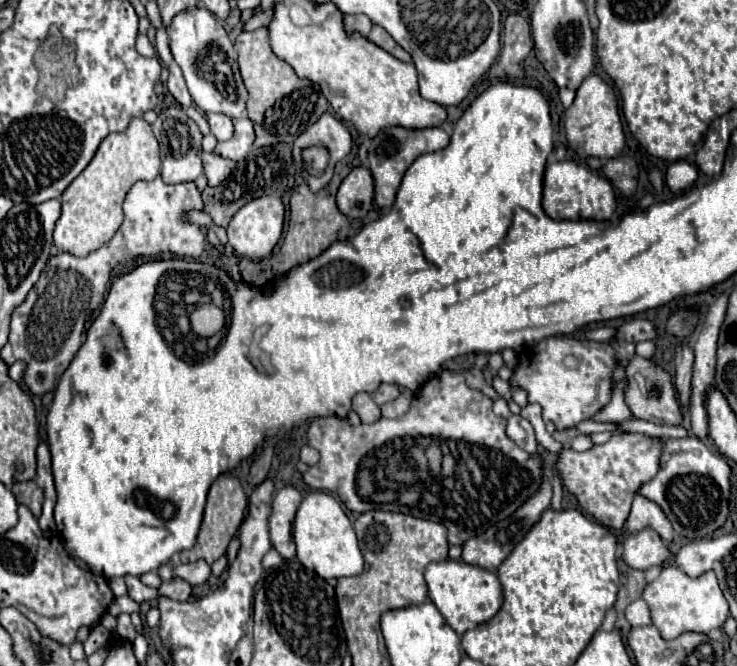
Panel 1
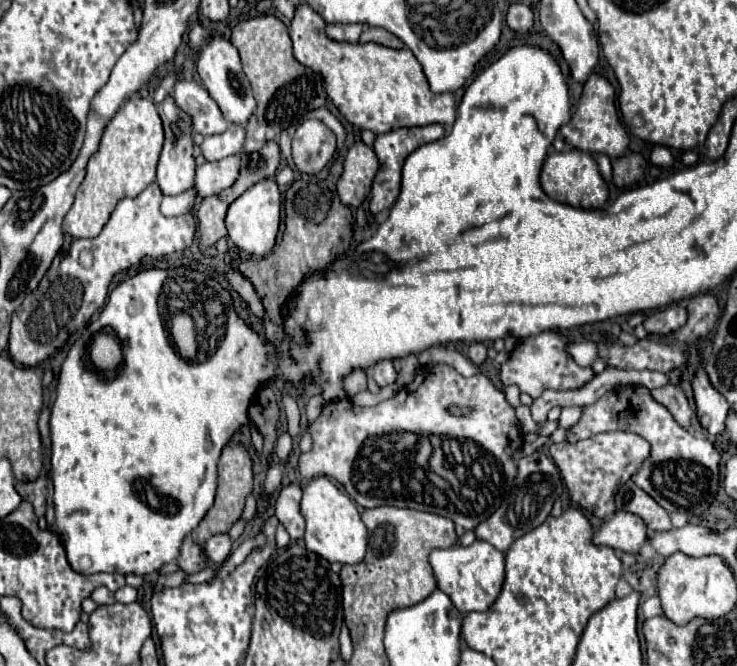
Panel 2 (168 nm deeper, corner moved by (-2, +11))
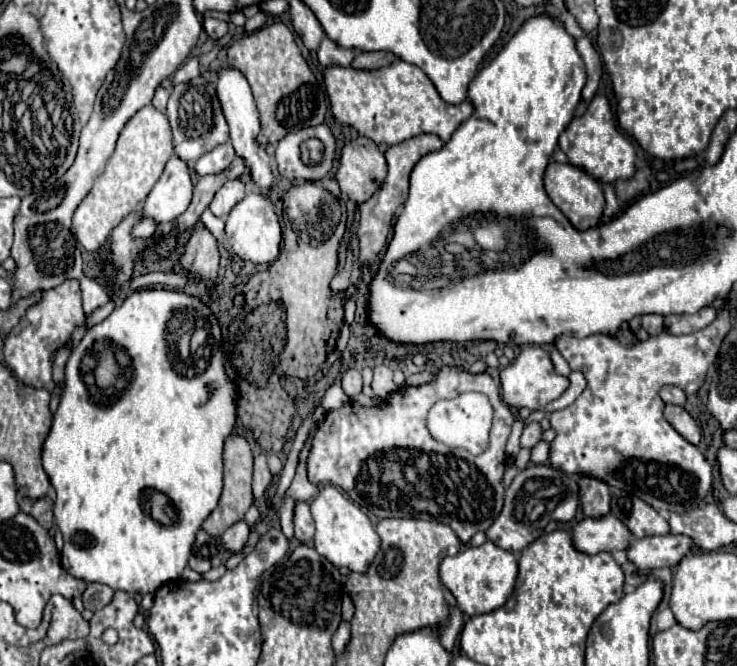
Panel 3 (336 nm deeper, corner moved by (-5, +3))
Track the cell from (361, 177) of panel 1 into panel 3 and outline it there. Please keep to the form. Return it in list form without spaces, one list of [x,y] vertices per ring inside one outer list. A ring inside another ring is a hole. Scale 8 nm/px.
[[[357,137],[343,147],[335,179],[341,193],[345,193],[353,203],[365,203],[381,187],[385,175],[385,157],[371,139]]]

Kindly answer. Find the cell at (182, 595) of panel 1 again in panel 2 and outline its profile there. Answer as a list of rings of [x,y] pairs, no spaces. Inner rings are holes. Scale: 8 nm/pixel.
[[[188,535],[182,543],[182,553],[180,553],[180,559],[178,559],[178,565],[184,573],[198,573],[206,567],[206,557],[204,557],[204,547],[194,543],[192,537]]]

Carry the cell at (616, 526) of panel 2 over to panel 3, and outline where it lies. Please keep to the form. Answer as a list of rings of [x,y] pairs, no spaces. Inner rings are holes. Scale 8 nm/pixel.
[[[615,515],[591,519],[585,517],[575,529],[573,529],[573,543],[579,551],[587,555],[597,555],[603,551],[615,551],[615,549],[627,549],[631,543],[631,531],[623,521],[619,521]]]

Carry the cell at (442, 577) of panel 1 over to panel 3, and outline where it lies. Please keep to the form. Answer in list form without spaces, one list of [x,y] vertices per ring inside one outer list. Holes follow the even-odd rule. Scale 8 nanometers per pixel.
[[[485,541],[481,547],[467,547],[453,557],[445,557],[439,565],[441,583],[453,593],[459,609],[473,617],[499,609],[507,597],[513,593],[517,577],[517,557],[509,551],[499,549],[491,541]]]

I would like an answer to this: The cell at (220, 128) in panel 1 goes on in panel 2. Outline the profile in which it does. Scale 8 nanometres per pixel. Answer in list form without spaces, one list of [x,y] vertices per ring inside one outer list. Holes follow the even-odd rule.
[[[184,79],[178,81],[174,87],[174,99],[176,105],[192,117],[192,135],[200,133],[208,137],[228,129],[228,121],[220,113],[220,107],[200,83]]]

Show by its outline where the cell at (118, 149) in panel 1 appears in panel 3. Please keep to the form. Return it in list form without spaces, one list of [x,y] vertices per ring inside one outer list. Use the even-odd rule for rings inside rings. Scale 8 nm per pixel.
[[[145,105],[127,121],[105,171],[97,177],[93,189],[73,215],[73,233],[87,251],[97,251],[107,241],[111,229],[119,225],[127,213],[143,205],[173,153],[173,133],[167,115],[159,113],[153,105]]]

